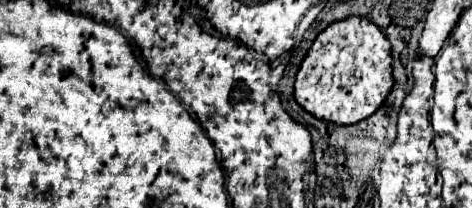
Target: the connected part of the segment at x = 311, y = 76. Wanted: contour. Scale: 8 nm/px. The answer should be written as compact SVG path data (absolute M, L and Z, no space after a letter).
M349 16L333 22L315 38L297 72L295 100L321 120L355 124L387 100L393 82L393 54L385 32L367 16Z

